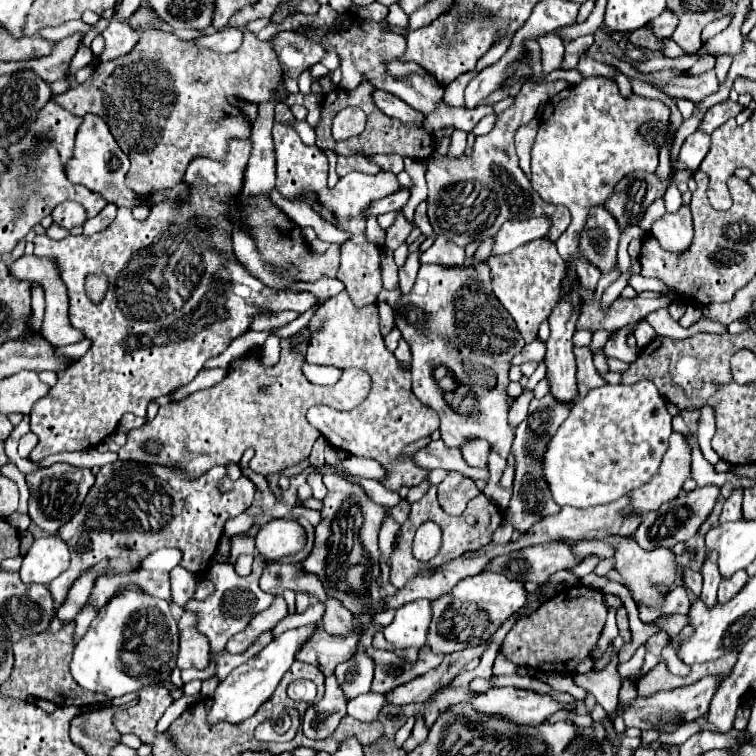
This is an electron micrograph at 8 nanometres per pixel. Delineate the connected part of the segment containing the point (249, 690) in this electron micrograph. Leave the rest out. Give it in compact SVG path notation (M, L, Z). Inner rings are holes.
M314 622L314 624L308 624L308 626L302 626L302 628L296 628L296 630L288 630L284 632L282 636L274 638L264 650L260 650L254 658L250 658L246 664L238 666L236 670L232 670L228 674L228 678L224 682L218 684L216 692L214 692L214 704L212 704L212 710L210 710L210 716L208 720L214 724L218 720L228 720L228 722L244 722L248 720L250 716L254 716L254 712L274 694L276 686L280 684L282 676L290 670L290 666L294 664L296 660L296 654L306 646L308 638L320 628L322 624L320 622Z

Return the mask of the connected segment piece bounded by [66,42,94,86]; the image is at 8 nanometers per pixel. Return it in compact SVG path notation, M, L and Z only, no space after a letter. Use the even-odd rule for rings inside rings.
M80 42L80 46L78 46L78 52L74 54L74 58L72 58L72 62L70 62L70 68L68 68L66 82L72 86L72 84L74 84L74 74L76 74L76 70L80 70L80 68L88 66L92 60L94 60L94 54L92 54L92 50L90 50L90 48L86 48L86 46Z

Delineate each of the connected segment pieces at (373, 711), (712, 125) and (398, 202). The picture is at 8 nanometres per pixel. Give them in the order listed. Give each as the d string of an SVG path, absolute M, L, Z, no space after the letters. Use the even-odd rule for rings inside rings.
M372 692L360 694L358 698L348 702L348 714L354 716L356 720L362 720L362 722L376 720L380 710L384 708L384 704L386 704L384 694L372 694Z
M730 100L720 102L720 104L714 104L712 108L708 108L704 112L704 118L702 118L702 122L700 122L698 128L704 134L712 134L718 126L722 126L728 118L734 118L740 110L742 110L742 106L738 102L730 102Z
M400 188L398 192L382 198L380 202L374 202L372 204L372 210L368 210L368 214L374 214L374 216L380 216L384 212L392 212L392 210L400 210L410 198L410 190L408 188Z

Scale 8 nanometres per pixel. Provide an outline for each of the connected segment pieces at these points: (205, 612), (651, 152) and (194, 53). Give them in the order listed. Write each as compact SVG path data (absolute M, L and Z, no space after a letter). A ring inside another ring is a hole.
M257 553L254 556L251 574L244 576L244 578L238 576L230 564L214 564L214 566L210 568L208 578L216 584L216 592L214 592L210 598L202 600L202 602L198 602L198 600L190 600L190 602L184 606L184 608L188 608L188 610L200 614L200 632L206 634L206 636L210 638L210 665L204 670L195 668L182 670L181 678L183 683L192 680L203 681L212 677L215 672L214 656L216 656L218 652L224 650L226 642L228 642L234 634L242 632L244 626L248 626L248 622L254 618L254 614L264 612L266 608L272 606L272 602L274 602L274 594L266 594L266 592L262 592L260 586L258 586L258 578L260 578L265 567L265 559Z
M592 76L576 86L568 86L548 100L540 118L540 130L532 148L532 188L542 200L562 204L570 210L572 222L556 240L564 260L572 260L580 282L586 290L594 290L600 272L576 256L576 242L586 218L594 206L604 206L614 194L614 186L630 172L654 172L658 168L658 146L644 140L640 128L644 124L670 122L670 108L660 100L632 94L624 98L618 84L604 76Z
M146 30L130 54L110 62L100 62L84 84L66 90L66 94L54 94L52 100L76 116L88 112L100 114L108 122L118 146L132 162L130 172L126 174L126 186L148 196L182 182L188 162L193 158L204 156L222 161L226 158L230 140L250 138L252 124L248 122L248 116L240 108L228 106L228 94L224 92L270 92L272 88L280 88L280 64L272 44L274 38L276 36L270 40L258 40L254 32L246 32L240 50L220 54L208 48L198 48L190 40L178 38L170 32Z

